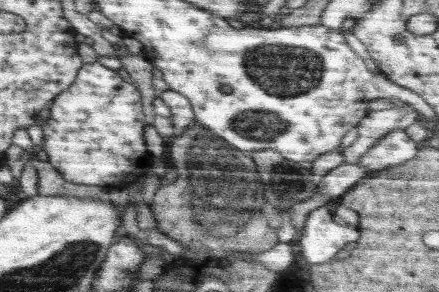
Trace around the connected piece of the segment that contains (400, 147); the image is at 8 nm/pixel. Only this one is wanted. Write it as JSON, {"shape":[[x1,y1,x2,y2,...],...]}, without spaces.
{"shape":[[397,129,397,131,391,131,383,139,377,141,365,155,361,155,357,164,369,168,373,174,376,174,385,168,412,160,420,145,420,143,413,141,405,131]]}

